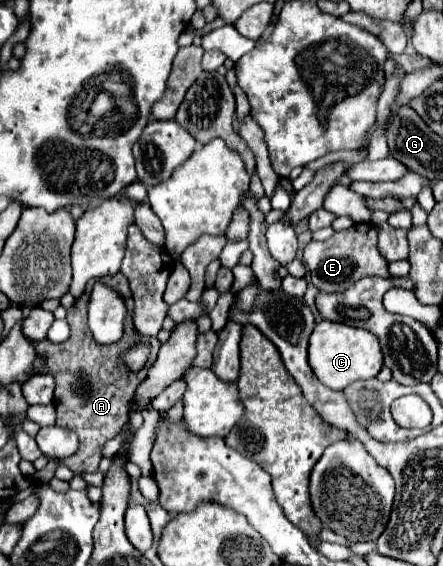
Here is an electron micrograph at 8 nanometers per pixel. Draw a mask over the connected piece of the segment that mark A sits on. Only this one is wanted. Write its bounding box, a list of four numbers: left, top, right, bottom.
[34,290,160,482]

